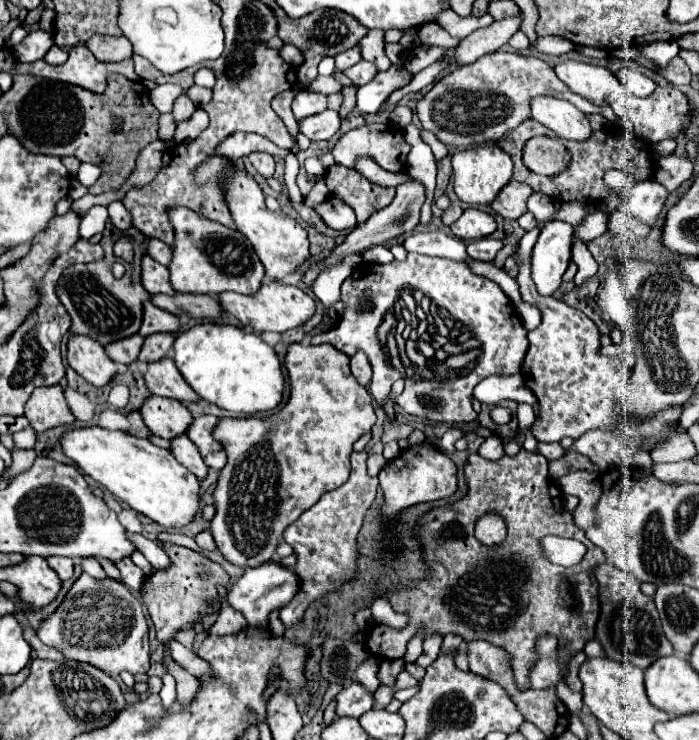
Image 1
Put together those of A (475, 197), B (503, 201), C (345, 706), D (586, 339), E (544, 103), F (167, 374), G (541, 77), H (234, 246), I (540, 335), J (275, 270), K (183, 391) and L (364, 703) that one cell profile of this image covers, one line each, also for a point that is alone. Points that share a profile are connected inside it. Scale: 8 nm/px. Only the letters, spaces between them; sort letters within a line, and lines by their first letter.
A
B
C L
D I
E
F K
G
H
J

